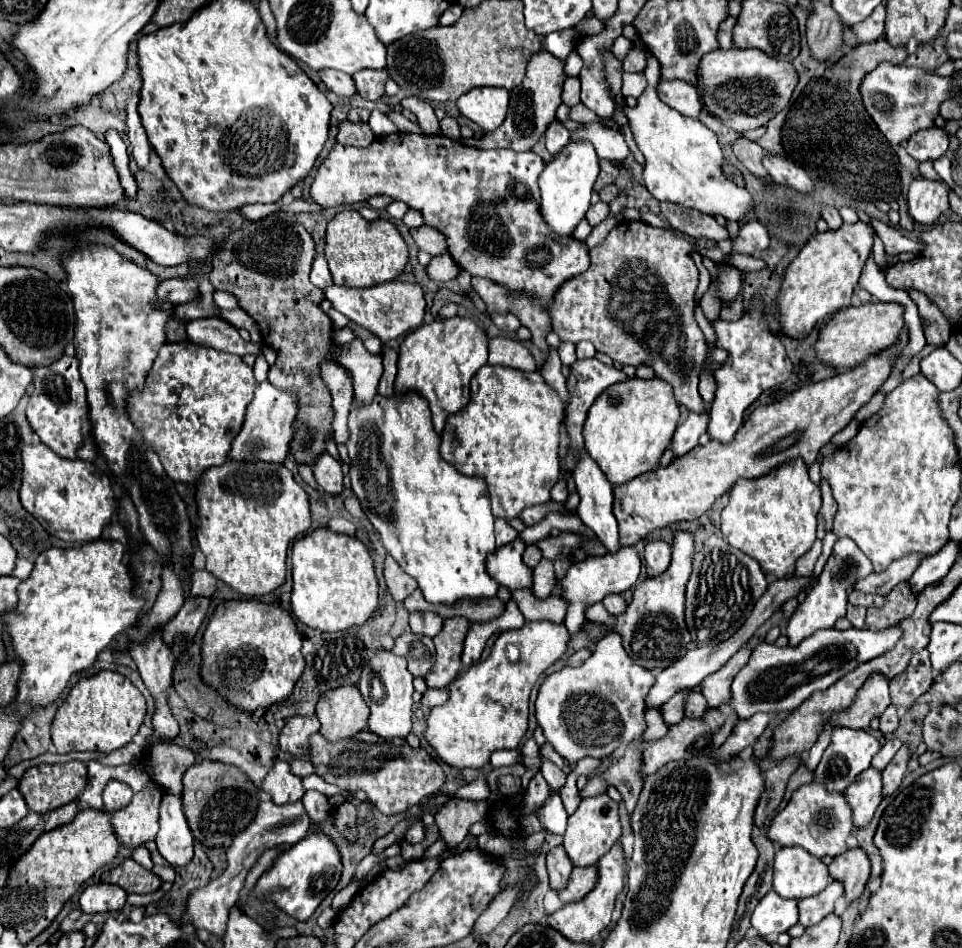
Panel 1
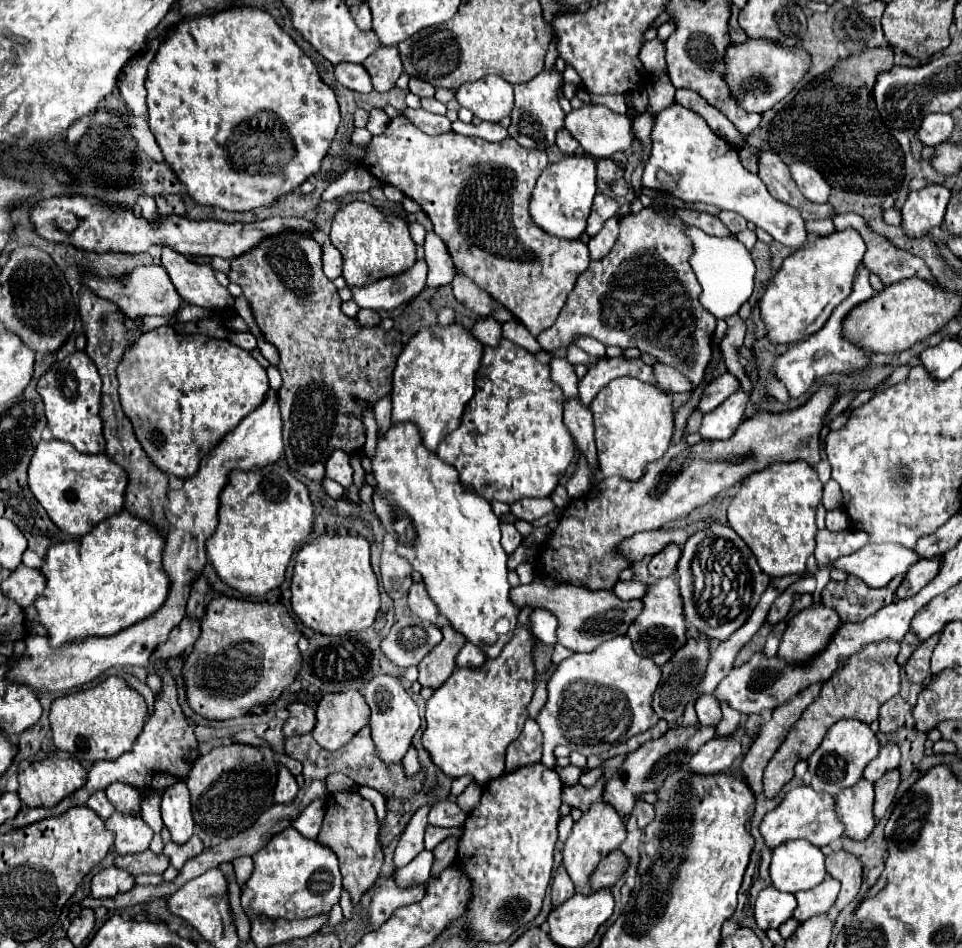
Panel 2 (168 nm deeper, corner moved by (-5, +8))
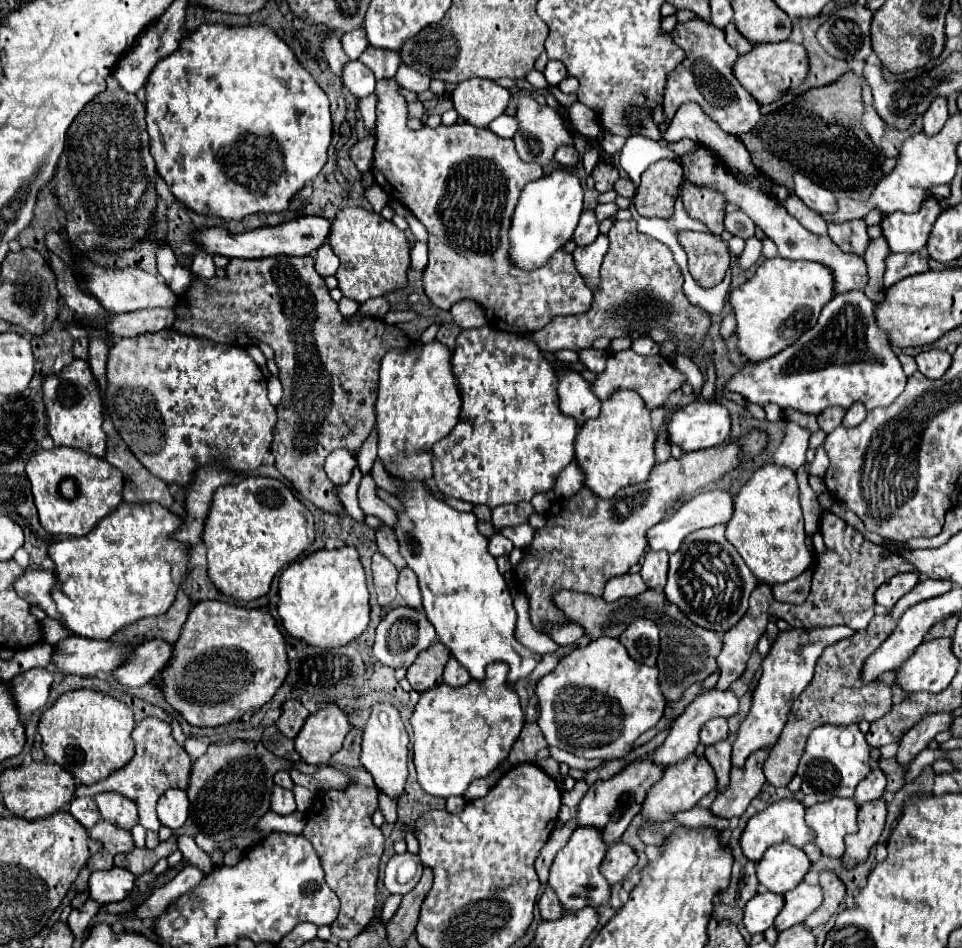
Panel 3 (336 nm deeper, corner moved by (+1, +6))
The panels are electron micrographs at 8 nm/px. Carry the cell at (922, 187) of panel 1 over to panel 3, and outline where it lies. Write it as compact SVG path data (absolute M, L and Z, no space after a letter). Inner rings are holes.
M935 198L925 200L919 212L905 214L893 212L881 218L881 234L887 240L891 252L921 252L927 244L929 232L941 214L939 202Z

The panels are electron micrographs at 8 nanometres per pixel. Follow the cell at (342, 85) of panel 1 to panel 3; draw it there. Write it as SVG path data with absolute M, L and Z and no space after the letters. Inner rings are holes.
M359 60L345 64L341 80L351 90L351 94L357 96L357 98L369 96L375 90L375 76L373 76L373 72L365 64L361 64Z

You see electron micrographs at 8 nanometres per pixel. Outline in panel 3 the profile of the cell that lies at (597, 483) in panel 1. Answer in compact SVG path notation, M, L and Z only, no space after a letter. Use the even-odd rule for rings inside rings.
M547 354L547 358L553 364L559 378L557 394L561 400L561 412L573 416L577 424L597 418L601 412L601 400L593 396L591 382L587 382L577 370L563 368L563 362L559 362L555 354Z

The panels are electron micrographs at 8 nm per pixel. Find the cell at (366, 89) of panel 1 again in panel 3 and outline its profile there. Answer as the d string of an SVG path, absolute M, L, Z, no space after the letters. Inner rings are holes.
M369 46L361 58L359 58L365 66L369 66L375 74L377 80L381 78L393 78L399 64L401 64L401 56L395 50L383 50L383 48L373 48Z

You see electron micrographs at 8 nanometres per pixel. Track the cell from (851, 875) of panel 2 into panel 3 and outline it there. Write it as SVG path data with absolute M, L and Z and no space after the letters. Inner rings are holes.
M821 872L819 886L823 890L823 904L803 922L809 930L813 930L815 926L827 922L837 912L839 904L845 898L845 884L833 872Z

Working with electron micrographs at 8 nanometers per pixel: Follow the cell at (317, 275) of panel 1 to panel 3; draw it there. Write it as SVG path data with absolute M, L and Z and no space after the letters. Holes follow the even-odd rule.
M325 242L317 252L315 252L315 270L325 278L333 276L339 268L339 258L333 254L331 246Z

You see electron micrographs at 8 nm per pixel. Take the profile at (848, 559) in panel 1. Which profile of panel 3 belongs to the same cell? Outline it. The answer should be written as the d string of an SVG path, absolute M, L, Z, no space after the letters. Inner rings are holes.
M833 626L833 628L823 628L823 630L819 630L819 628L811 628L811 630L789 628L787 632L781 632L775 638L769 654L763 660L763 674L753 692L751 708L749 708L745 720L741 722L741 726L737 730L737 738L733 742L733 752L731 752L733 766L743 768L749 754L753 754L761 748L771 748L777 742L777 738L785 726L789 708L791 708L793 700L797 700L797 696L811 682L815 662L821 656L821 652L825 650L825 646L839 642L843 638L849 638L853 634L855 634L855 630L843 628L843 626Z

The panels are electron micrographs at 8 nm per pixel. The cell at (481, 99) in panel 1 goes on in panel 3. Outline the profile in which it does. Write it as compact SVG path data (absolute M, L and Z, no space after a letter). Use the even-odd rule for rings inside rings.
M471 78L461 84L451 94L455 110L467 124L489 126L497 116L507 110L509 90L501 88L497 82L487 78Z

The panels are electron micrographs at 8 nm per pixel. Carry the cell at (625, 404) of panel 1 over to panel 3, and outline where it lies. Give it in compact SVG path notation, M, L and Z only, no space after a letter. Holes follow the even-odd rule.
M619 390L603 402L601 414L587 420L575 438L575 462L583 470L583 484L599 498L613 498L619 490L645 482L655 466L655 432L649 410L633 390Z

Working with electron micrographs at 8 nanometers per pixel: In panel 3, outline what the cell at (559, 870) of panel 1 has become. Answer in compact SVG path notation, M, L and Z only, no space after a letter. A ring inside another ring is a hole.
M547 886L545 892L541 894L537 906L539 906L539 912L541 912L541 918L543 918L543 920L559 920L559 918L565 914L565 910L561 908L555 892L553 892L549 886Z

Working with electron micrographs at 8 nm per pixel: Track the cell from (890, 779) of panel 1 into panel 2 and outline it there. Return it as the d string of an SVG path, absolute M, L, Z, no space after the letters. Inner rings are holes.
M893 768L885 772L883 778L879 778L879 782L875 782L875 820L879 820L885 814L885 810L891 806L899 780L901 780L899 768Z

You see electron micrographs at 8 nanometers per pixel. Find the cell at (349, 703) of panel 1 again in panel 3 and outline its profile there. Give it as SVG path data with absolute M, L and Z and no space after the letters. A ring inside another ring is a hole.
M335 704L315 712L303 724L295 738L295 750L301 760L311 766L325 766L325 762L341 750L351 724Z

